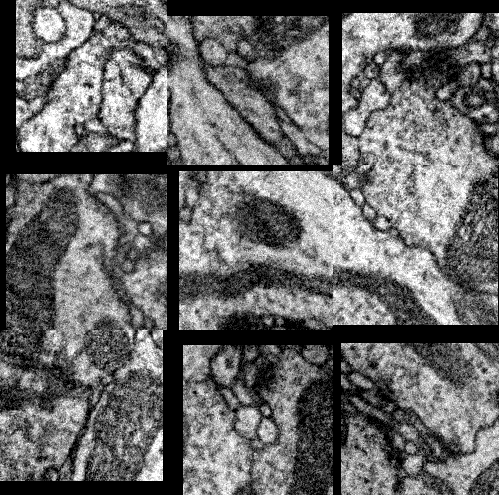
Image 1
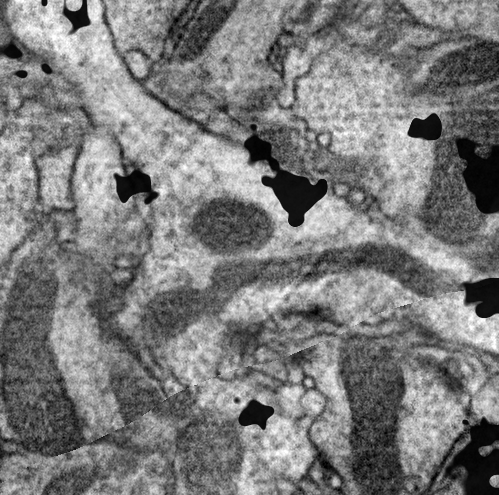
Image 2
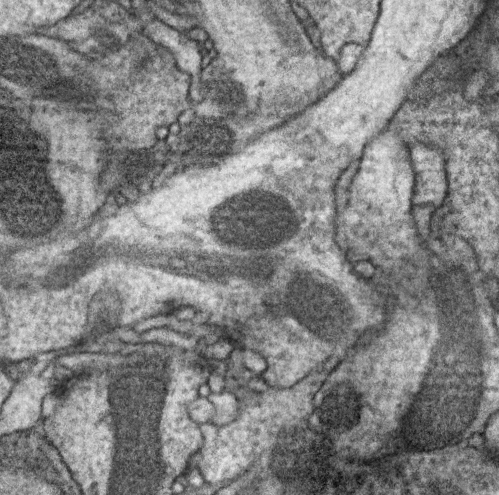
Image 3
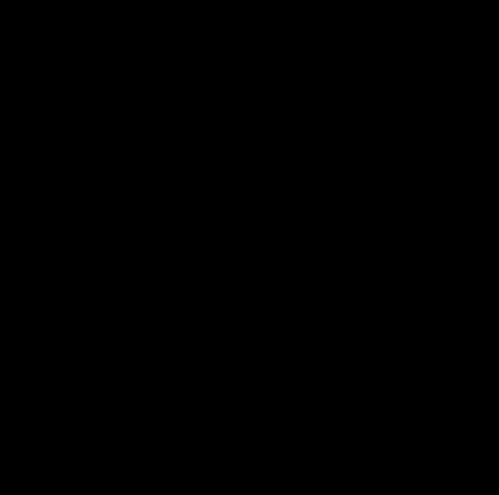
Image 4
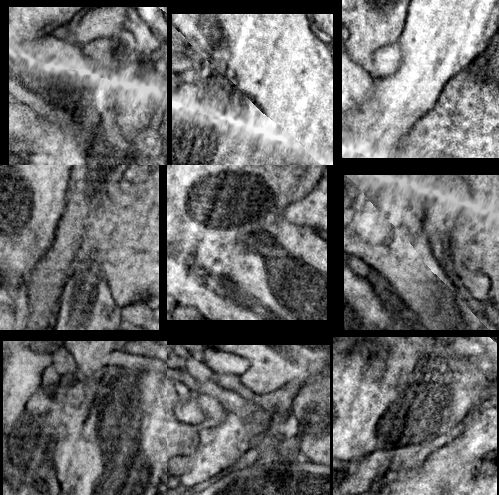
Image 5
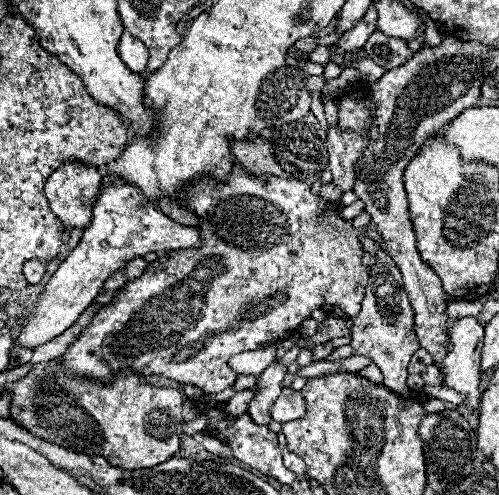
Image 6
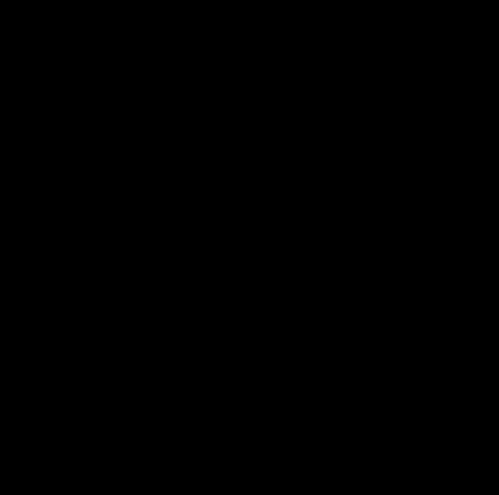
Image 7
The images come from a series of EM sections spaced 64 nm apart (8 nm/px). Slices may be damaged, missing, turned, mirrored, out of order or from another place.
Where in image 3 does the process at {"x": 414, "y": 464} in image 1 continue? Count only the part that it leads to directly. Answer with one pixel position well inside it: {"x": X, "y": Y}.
{"x": 41, "y": 361}

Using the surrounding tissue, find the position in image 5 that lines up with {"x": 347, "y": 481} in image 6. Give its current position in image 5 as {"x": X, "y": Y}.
{"x": 136, "y": 480}

